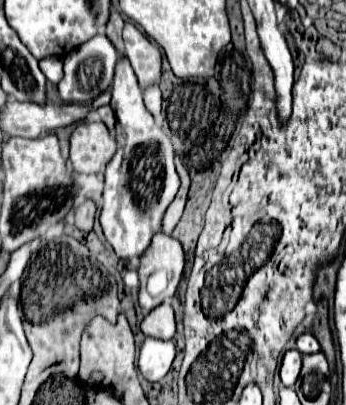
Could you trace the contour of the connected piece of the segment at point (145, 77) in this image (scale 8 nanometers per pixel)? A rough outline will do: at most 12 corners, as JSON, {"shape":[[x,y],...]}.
{"shape":[[131,24],[125,56],[141,88],[159,82],[163,54]]}

